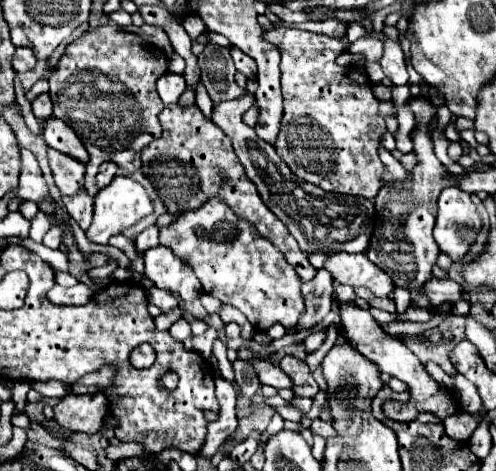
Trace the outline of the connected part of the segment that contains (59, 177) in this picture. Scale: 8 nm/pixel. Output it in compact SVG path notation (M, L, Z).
M47 148L47 154L49 154L49 166L57 188L67 196L77 192L77 188L83 186L83 176L85 176L83 162L77 158L65 156L63 152L55 152L53 148Z

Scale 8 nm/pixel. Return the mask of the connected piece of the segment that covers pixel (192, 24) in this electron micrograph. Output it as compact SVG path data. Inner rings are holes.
M185 16L185 20L181 24L183 24L183 28L187 30L192 40L199 38L205 32L205 24L203 24L203 20L199 16Z

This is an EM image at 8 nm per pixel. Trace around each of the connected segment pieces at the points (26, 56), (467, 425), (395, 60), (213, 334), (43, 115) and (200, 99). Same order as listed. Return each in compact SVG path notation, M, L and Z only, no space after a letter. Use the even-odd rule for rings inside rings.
M17 48L15 56L13 56L13 68L17 72L27 72L35 64L37 64L37 58L35 58L35 54L33 54L31 48Z
M460 411L447 417L443 424L450 438L457 441L467 441L478 426L479 418Z
M385 40L385 52L381 58L381 66L385 76L393 82L393 84L407 84L409 74L405 68L405 56L401 50L401 44Z
M209 327L202 335L193 336L193 350L209 360L209 356L212 354L213 342L217 337L217 331L214 328Z
M39 94L39 96L35 96L35 100L31 102L31 106L33 106L33 114L35 114L35 118L37 120L47 120L51 114L53 114L53 104L51 104L51 100L49 100L49 94Z
M198 85L195 100L203 114L212 121L211 113L213 105L204 85Z

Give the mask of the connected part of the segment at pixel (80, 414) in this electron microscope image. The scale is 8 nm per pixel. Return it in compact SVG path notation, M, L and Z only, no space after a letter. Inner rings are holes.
M69 394L55 406L55 422L73 432L97 432L103 426L105 412L109 412L109 402L103 394Z

